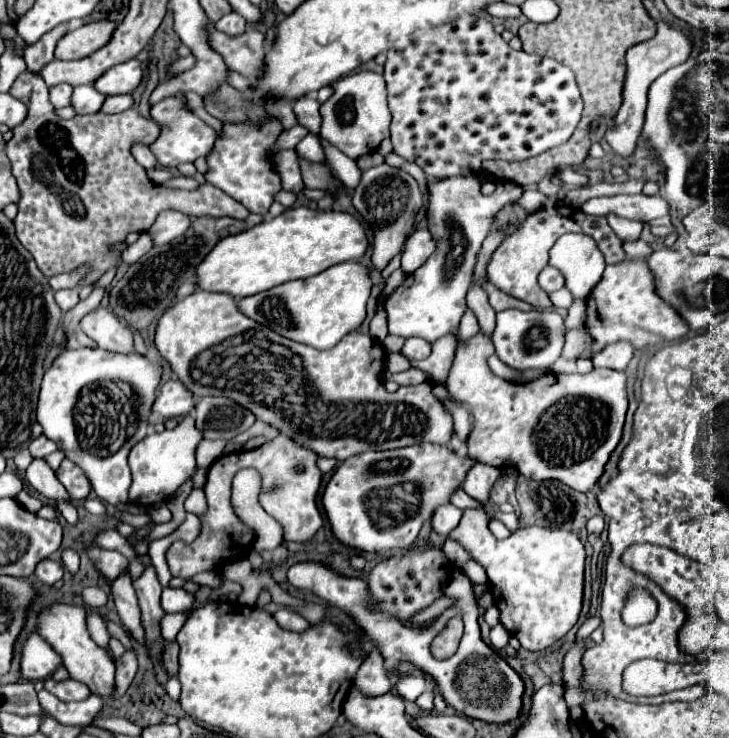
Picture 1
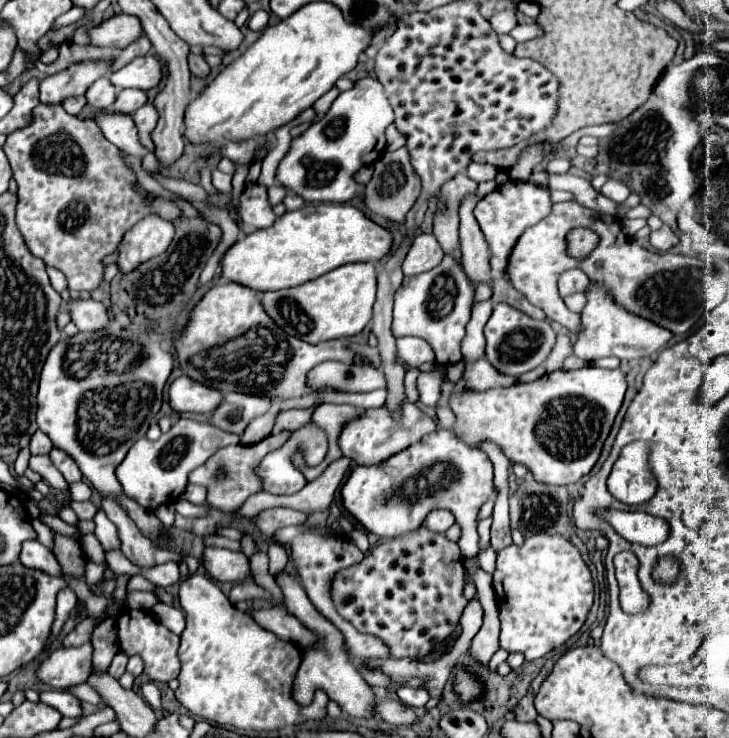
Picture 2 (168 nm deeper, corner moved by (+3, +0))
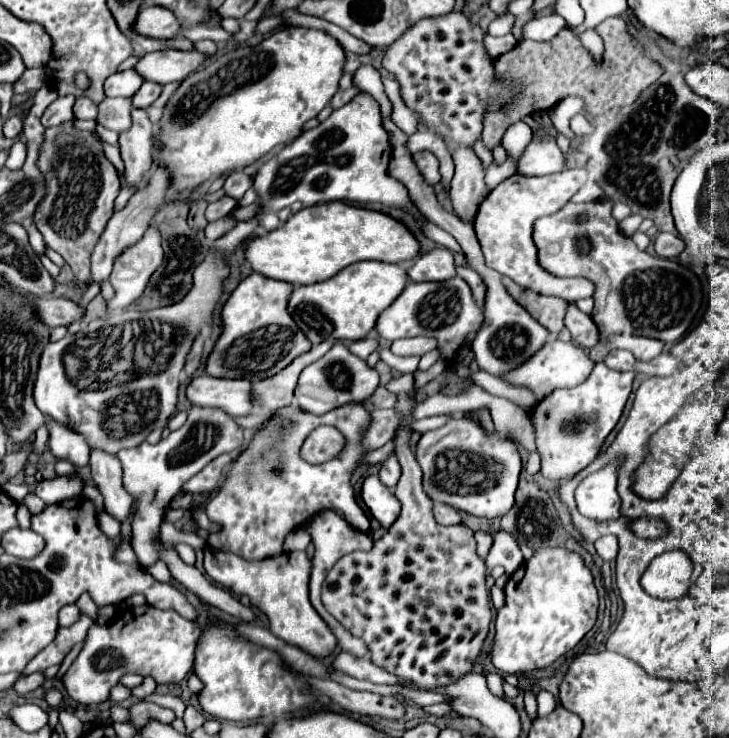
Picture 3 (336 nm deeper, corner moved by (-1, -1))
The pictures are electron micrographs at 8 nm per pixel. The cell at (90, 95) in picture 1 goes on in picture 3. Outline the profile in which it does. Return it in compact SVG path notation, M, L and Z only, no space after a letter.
M130 68L130 70L124 70L124 72L114 72L106 78L104 82L104 92L106 96L124 96L124 98L132 98L138 88L142 86L142 76Z

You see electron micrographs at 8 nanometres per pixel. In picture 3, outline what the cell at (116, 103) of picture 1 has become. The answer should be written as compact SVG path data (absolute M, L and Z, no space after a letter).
M146 80L142 84L142 88L132 96L132 106L134 108L146 108L146 106L150 106L160 96L160 92L162 92L160 84Z

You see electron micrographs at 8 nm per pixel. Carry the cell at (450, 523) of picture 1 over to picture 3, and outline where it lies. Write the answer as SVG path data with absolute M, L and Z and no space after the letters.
M440 502L434 504L434 516L444 526L452 526L452 524L460 522L460 512L456 508L450 508L448 504L440 504Z

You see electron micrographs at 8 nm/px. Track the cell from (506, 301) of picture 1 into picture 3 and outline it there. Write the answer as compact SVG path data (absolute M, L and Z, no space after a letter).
M506 276L502 278L502 282L504 282L508 294L522 308L526 308L534 320L538 320L542 326L546 326L546 330L550 330L552 336L556 336L564 328L564 318L566 318L566 312L570 306L564 298L534 294L532 290L518 286L514 280L510 280Z

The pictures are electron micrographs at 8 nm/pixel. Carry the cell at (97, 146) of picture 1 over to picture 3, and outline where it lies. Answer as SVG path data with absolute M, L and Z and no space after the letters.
M66 122L62 126L46 130L38 166L46 176L46 196L36 208L36 216L34 216L36 226L42 232L46 246L54 248L66 260L66 264L70 264L70 268L76 276L76 282L88 282L92 250L98 244L98 238L102 236L102 230L106 228L106 222L110 220L110 216L114 212L114 200L120 192L118 172L110 164L110 160L104 156L98 134L76 130L72 126L72 122Z

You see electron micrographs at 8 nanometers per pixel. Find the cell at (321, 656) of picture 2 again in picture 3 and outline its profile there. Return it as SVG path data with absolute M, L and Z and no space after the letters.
M212 548L204 550L204 568L212 580L230 588L238 596L248 596L254 606L258 606L270 620L270 630L284 642L316 654L330 666L330 656L334 656L338 642L326 622L318 616L308 600L308 578L310 578L310 558L306 552L282 552L274 558L264 558L262 562L246 562L230 552L216 552Z

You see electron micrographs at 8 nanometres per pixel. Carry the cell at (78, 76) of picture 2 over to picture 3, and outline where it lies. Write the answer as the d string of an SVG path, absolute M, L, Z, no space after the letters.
M66 96L66 98L56 98L42 114L40 122L44 128L50 128L50 126L58 126L62 122L70 122L74 120L74 112L72 112L72 106L74 106L74 96Z

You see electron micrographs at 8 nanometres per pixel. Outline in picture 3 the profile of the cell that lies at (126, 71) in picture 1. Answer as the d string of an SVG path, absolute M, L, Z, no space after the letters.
M164 48L160 52L152 52L140 58L136 64L136 70L142 74L144 80L152 80L158 84L178 82L184 80L188 74L198 70L204 60L210 58L196 48L192 50L176 50L176 48Z

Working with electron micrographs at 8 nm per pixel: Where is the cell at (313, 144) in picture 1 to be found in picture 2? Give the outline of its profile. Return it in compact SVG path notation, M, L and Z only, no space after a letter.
M333 87L330 91L325 93L314 103L313 108L316 112L316 117L312 121L313 123L320 120L327 113L328 109L330 108L336 97L339 95L339 93L340 92L338 91L338 89L336 89L336 87Z

